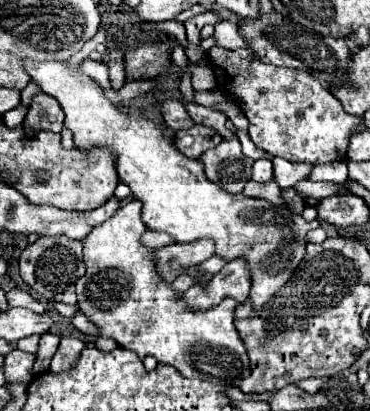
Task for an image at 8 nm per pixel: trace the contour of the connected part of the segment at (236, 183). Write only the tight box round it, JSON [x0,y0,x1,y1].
[201,141,253,193]

